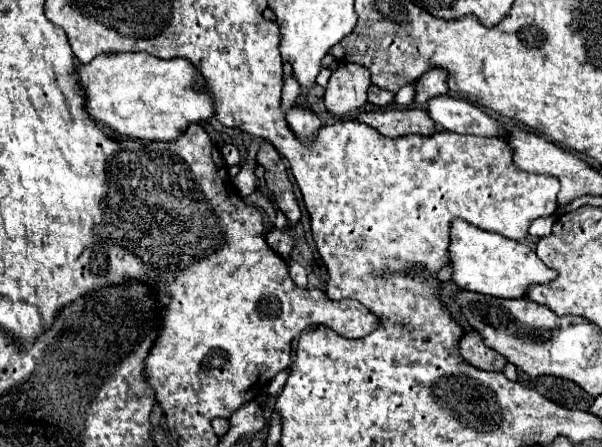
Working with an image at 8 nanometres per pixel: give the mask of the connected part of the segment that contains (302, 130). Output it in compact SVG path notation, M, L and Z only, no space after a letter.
M292 106L288 112L286 112L286 120L292 128L292 132L304 140L304 142L310 142L312 136L318 132L318 128L322 126L322 122L318 120L318 116L304 108L304 106Z

